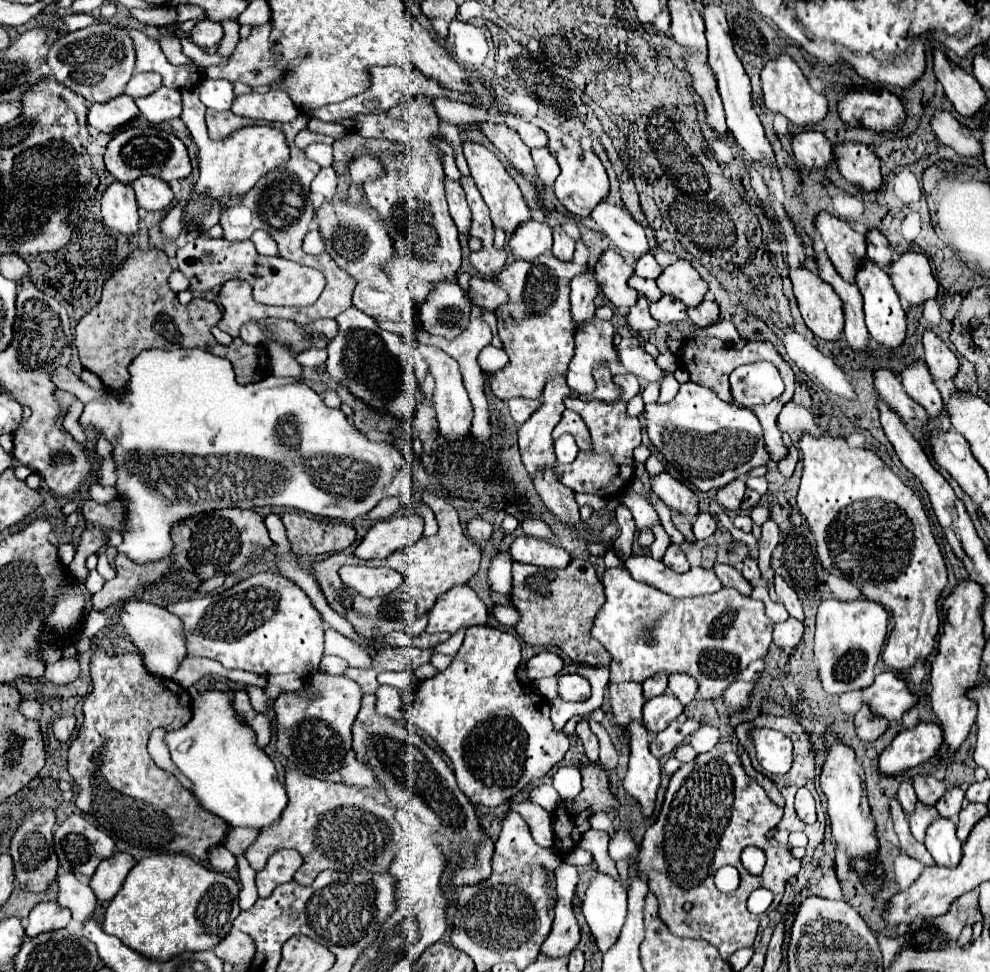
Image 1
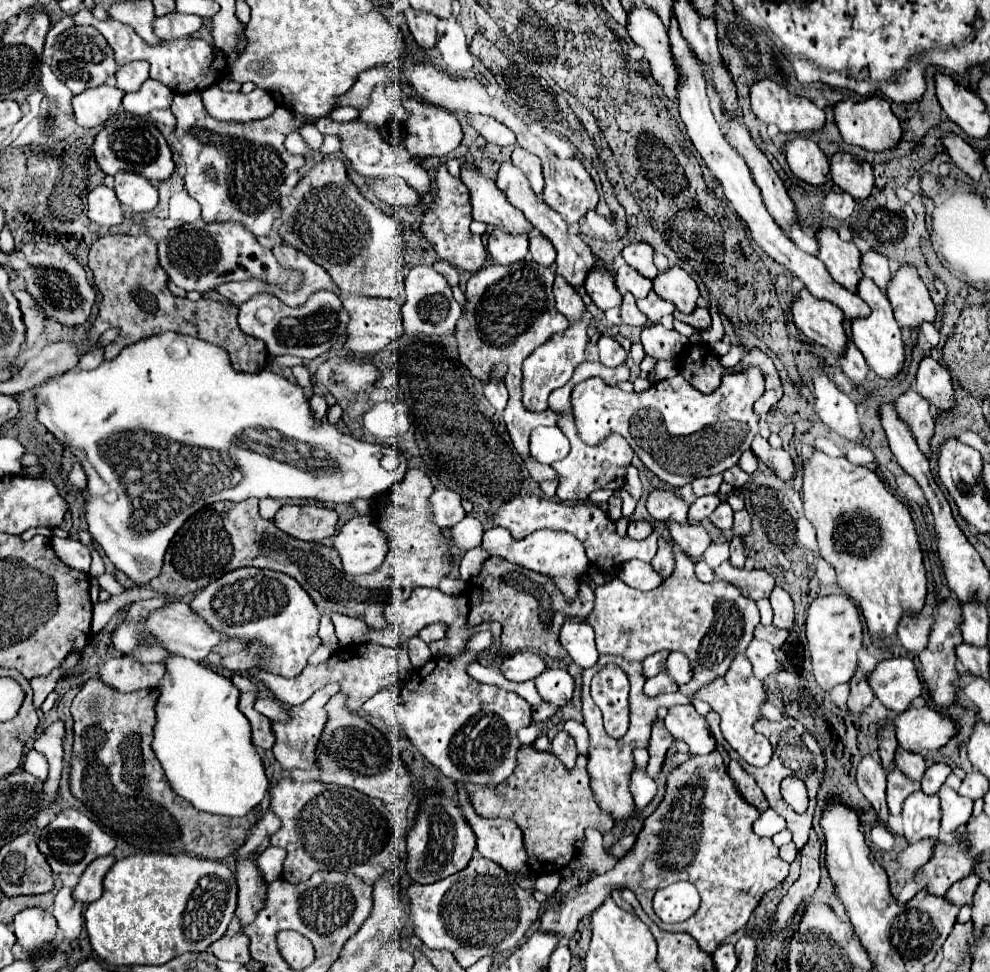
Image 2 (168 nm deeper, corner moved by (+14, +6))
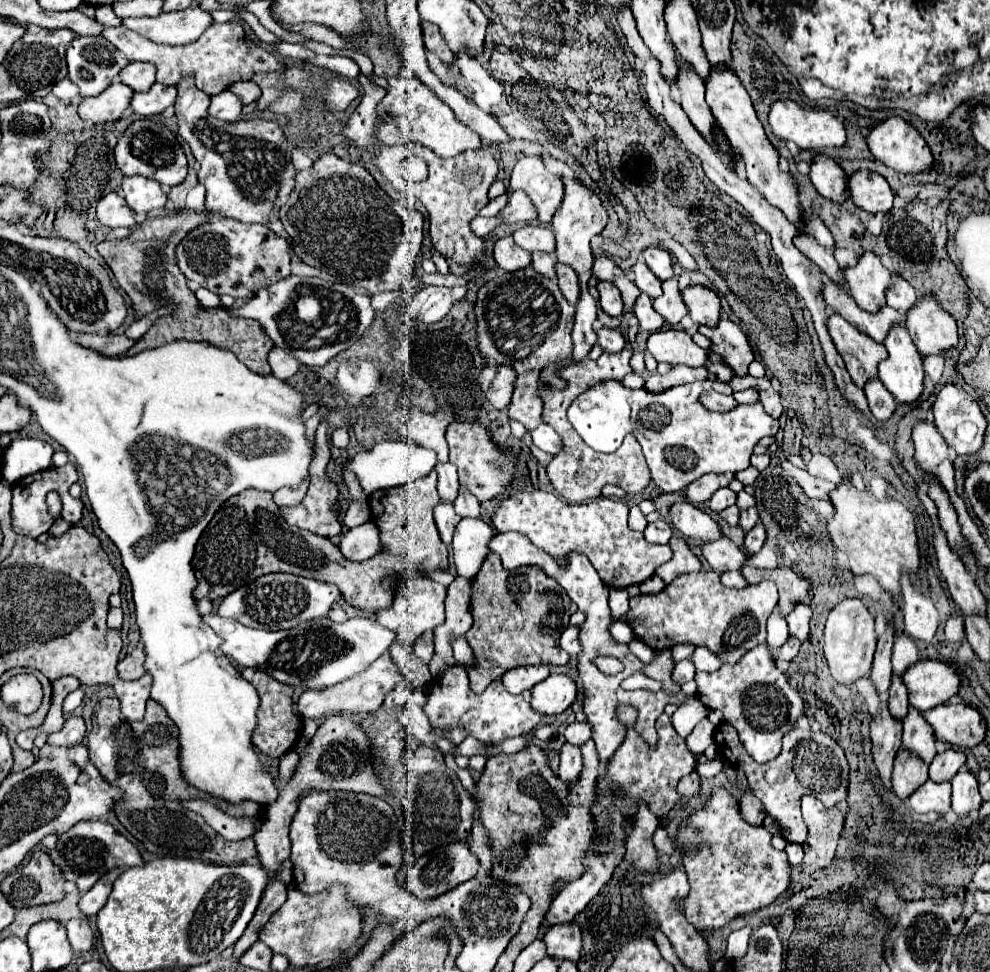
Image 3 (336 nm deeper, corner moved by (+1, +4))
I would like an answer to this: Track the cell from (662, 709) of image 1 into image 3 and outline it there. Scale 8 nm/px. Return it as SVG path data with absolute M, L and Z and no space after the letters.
M682 660L682 662L678 662L678 664L674 666L674 670L672 670L672 680L674 680L678 686L682 686L682 684L690 682L690 680L694 678L694 674L696 674L694 664L690 664L690 660Z

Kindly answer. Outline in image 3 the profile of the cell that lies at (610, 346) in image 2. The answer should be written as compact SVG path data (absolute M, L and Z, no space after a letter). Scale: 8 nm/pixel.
M602 328L598 330L598 344L606 350L606 352L618 352L626 348L626 340L618 330L610 330L610 328Z

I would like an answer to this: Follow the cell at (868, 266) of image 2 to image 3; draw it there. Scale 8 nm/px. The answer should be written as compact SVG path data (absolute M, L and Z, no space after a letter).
M896 276L890 290L886 290L886 304L900 312L906 312L908 308L914 306L914 302L916 302L916 292L910 286L910 282L906 282L902 276Z

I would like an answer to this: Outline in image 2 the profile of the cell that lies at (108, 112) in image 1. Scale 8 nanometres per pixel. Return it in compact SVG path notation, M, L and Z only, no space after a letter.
M107 84L89 88L73 96L73 114L75 114L77 124L83 128L101 126L119 110L123 96L125 92Z

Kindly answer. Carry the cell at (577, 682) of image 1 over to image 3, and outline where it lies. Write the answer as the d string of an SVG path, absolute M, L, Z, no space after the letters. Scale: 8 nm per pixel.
M550 674L532 688L532 706L542 714L560 714L576 700L576 682L564 674Z

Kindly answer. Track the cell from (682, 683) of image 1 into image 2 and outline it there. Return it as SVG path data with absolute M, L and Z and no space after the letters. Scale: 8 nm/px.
M671 652L671 654L669 654L667 672L669 672L669 676L671 676L679 686L685 684L685 682L689 682L691 676L693 676L691 662L689 662L689 658L685 658L683 652Z

